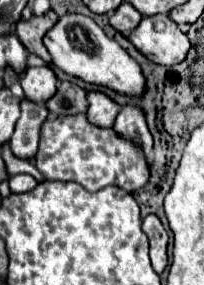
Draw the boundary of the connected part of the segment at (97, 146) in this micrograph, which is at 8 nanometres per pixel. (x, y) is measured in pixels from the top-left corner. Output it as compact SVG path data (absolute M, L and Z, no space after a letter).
M49 114L35 166L47 180L77 182L89 192L97 192L109 184L121 186L127 192L135 192L149 180L149 166L139 144L131 144L131 140L119 138L115 130L101 130L89 124L85 116L55 118Z

